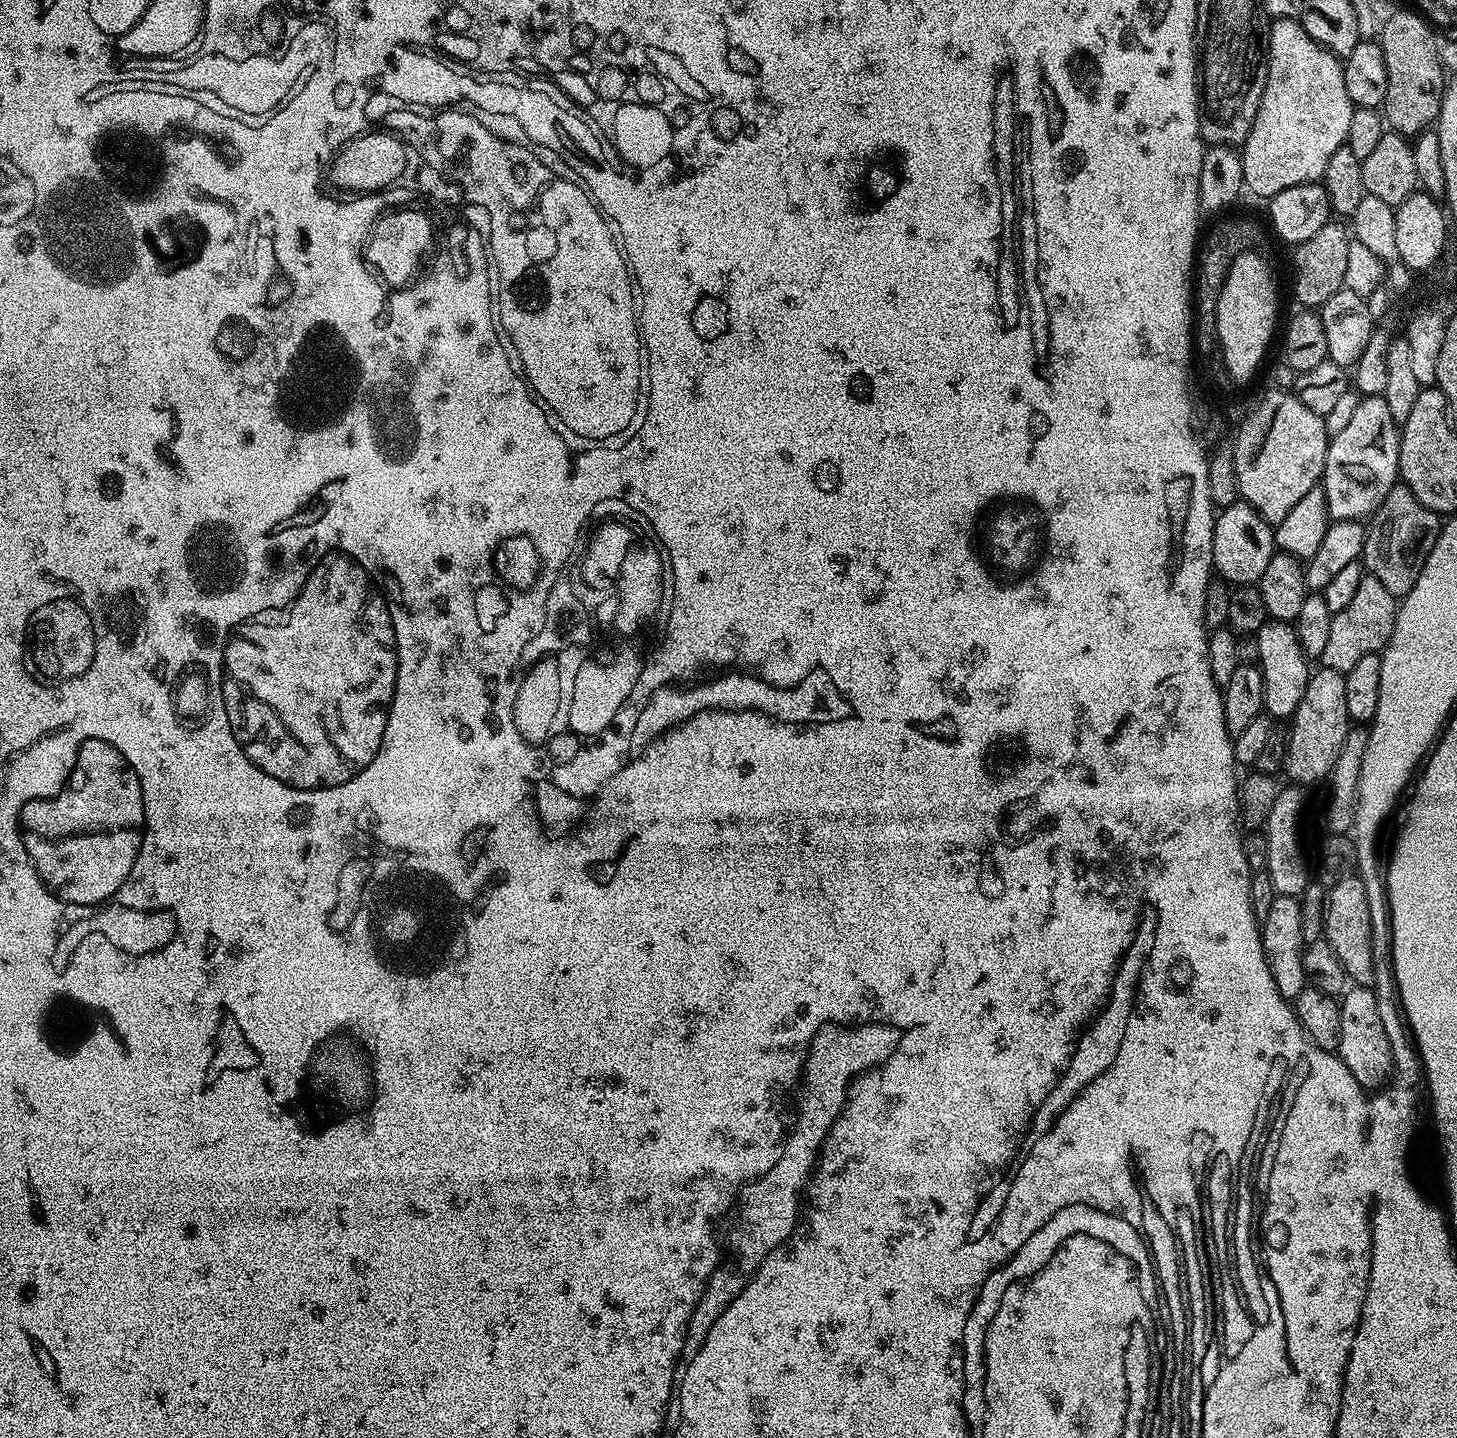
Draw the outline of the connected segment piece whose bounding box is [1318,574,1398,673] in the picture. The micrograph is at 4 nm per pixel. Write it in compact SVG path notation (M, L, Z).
M1365 574L1362 582L1358 582L1354 599L1342 606L1342 610L1332 613L1330 634L1318 658L1319 663L1330 670L1347 673L1366 655L1383 653L1388 639L1392 637L1397 607L1397 597L1392 596L1378 578Z

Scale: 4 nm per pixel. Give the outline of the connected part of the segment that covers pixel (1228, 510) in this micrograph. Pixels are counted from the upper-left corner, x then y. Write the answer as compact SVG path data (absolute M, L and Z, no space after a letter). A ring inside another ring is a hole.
M1237 502L1215 513L1212 522L1212 567L1228 584L1235 586L1259 582L1277 551L1273 525L1267 524L1249 504Z

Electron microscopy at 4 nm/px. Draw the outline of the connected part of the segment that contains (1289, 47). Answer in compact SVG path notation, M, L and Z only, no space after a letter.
M1276 18L1268 30L1268 77L1262 90L1254 126L1242 145L1244 187L1250 193L1271 198L1282 190L1299 184L1319 181L1334 150L1345 147L1353 110L1352 99L1346 94L1343 63L1328 48L1322 47L1300 25L1296 18Z

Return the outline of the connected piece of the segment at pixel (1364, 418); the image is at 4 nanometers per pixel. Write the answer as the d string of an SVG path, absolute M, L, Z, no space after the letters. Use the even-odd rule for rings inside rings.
M1361 395L1350 422L1328 441L1322 487L1332 520L1363 521L1371 517L1382 498L1397 483L1400 467L1401 429L1391 418L1384 395Z

